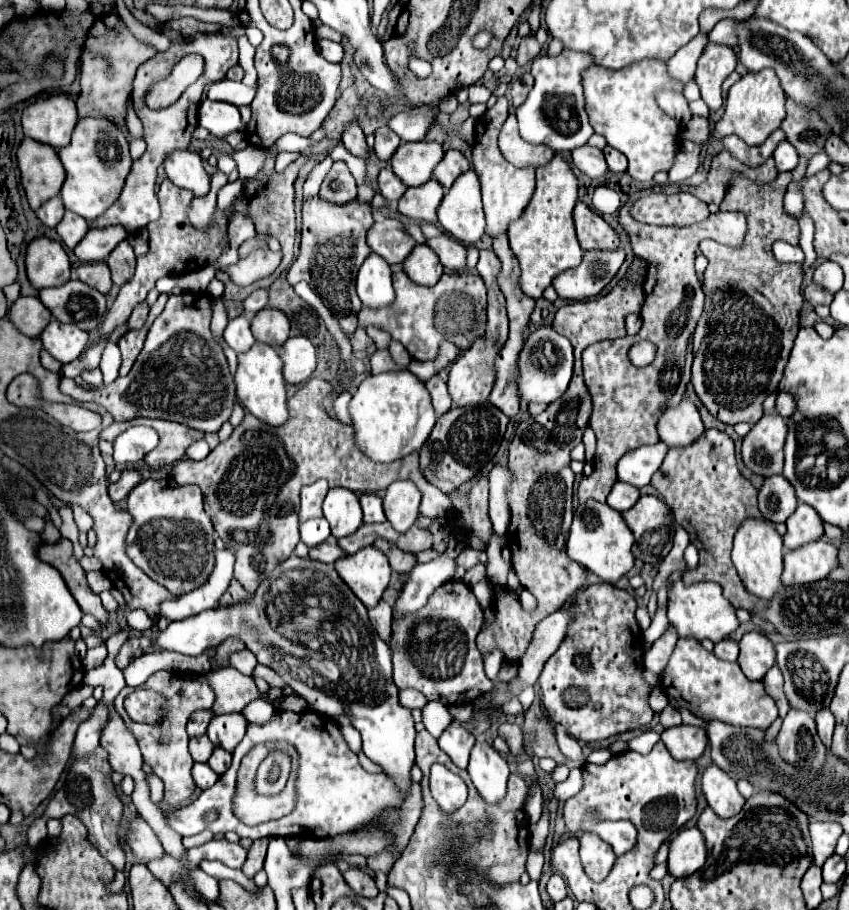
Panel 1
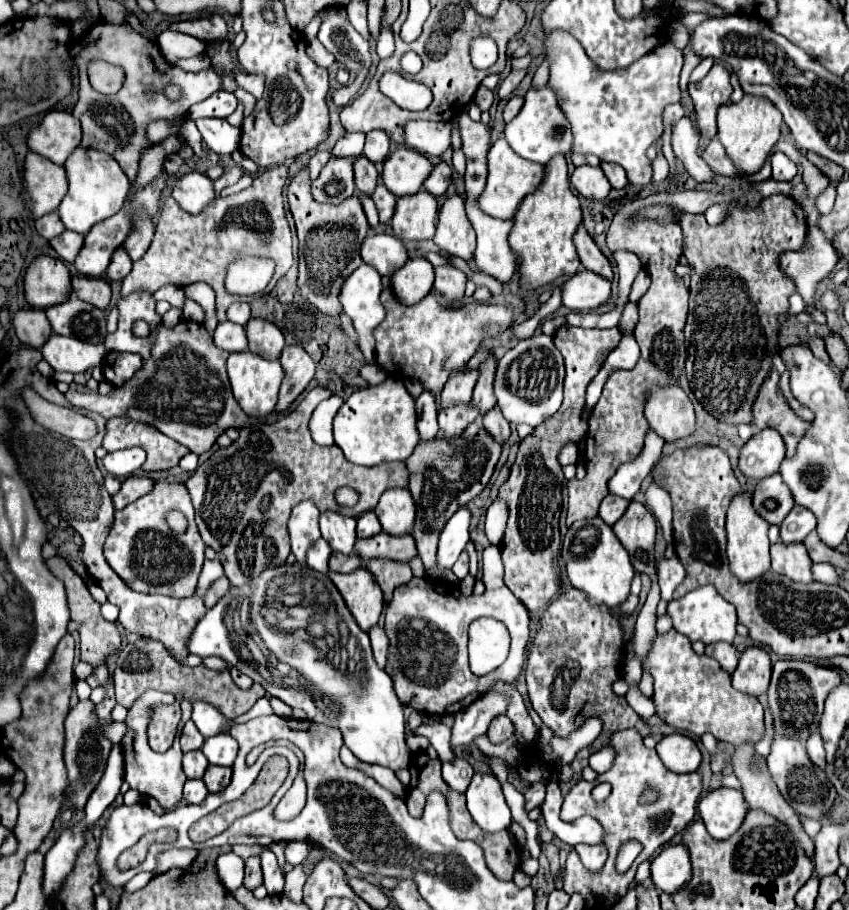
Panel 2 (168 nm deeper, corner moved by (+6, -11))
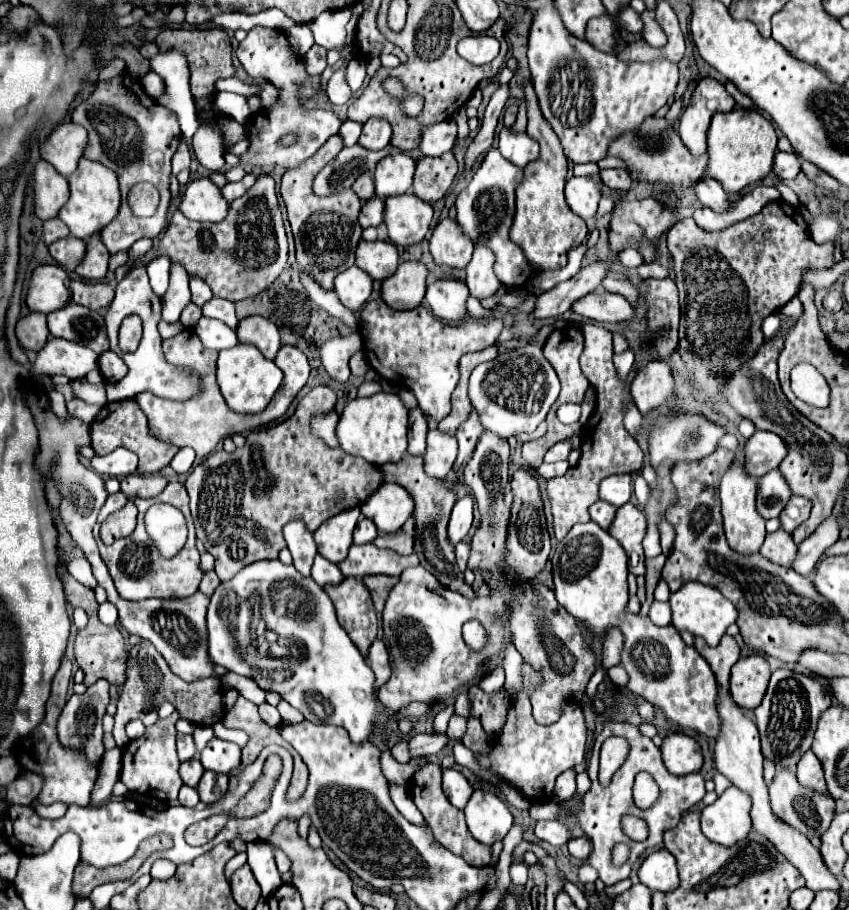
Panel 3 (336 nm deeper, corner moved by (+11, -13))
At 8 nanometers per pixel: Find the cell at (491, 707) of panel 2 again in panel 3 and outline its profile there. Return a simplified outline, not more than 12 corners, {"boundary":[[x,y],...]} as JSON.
{"boundary":[[414,734],[412,756],[438,754],[448,734]]}

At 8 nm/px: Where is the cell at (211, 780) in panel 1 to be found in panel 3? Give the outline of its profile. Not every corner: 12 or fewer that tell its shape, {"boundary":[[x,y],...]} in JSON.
{"boundary":[[192,786],[180,788],[178,802],[196,806],[200,802],[198,790]]}

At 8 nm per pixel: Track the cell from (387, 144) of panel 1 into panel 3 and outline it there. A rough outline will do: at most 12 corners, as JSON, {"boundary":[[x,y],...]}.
{"boundary":[[370,118],[358,144],[382,150],[390,144],[392,128],[386,120]]}

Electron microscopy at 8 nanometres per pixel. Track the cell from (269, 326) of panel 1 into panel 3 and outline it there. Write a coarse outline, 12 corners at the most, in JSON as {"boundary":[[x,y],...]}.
{"boundary":[[262,316],[240,320],[240,344],[256,346],[268,360],[282,348],[276,324]]}

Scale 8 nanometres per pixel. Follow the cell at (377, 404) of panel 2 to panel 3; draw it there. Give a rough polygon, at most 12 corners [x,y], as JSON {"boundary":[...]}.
{"boundary":[[378,392],[346,402],[340,448],[376,466],[406,454],[408,408]]}

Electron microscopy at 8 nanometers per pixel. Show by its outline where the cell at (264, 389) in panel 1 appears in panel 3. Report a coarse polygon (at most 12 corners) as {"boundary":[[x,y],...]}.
{"boundary":[[250,344],[222,350],[220,392],[234,412],[262,412],[280,368]]}

